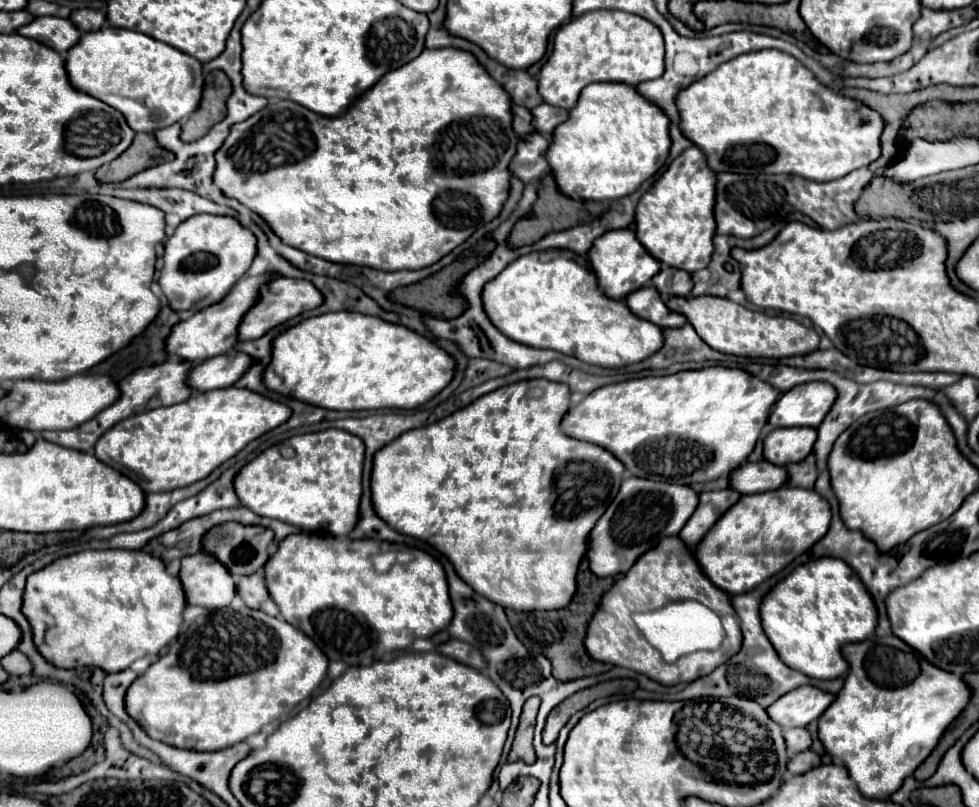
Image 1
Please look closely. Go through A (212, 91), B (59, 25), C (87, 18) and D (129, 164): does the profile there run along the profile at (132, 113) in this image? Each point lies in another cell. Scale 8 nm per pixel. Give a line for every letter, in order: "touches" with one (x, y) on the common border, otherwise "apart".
A: touches (203, 86)
B: touches (74, 44)
C: touches (95, 30)
D: touches (144, 132)

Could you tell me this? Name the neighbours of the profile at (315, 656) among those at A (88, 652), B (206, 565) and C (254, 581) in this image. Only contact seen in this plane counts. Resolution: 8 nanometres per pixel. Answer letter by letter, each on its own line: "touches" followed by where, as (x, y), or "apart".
A: touches (176, 636)
B: touches (208, 613)
C: touches (250, 607)

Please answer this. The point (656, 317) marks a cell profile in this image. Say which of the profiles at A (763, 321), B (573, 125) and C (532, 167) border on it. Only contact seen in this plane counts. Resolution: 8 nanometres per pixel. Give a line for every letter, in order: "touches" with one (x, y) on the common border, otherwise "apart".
A: touches (674, 310)
B: apart
C: apart

